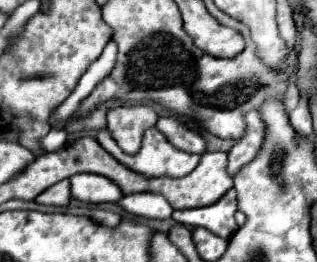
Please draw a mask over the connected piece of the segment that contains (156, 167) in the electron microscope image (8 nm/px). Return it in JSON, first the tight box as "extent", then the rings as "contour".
{"extent":[96,127,202,179],"contour":[[[154,127],[148,129],[146,135],[142,137],[142,147],[140,147],[140,151],[138,151],[136,155],[124,153],[124,151],[112,141],[112,137],[110,137],[110,133],[108,133],[106,129],[98,131],[96,141],[98,141],[110,155],[114,155],[114,159],[118,159],[124,167],[128,167],[128,169],[132,169],[132,171],[136,171],[136,173],[140,173],[140,175],[144,175],[144,177],[172,177],[172,179],[176,179],[176,177],[182,177],[182,175],[190,175],[190,173],[196,169],[196,165],[200,163],[200,157],[202,157],[202,155],[184,153],[184,151],[172,147],[172,145],[166,141],[166,137],[164,137],[158,129],[154,129]]]}

